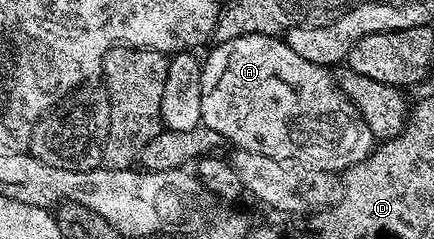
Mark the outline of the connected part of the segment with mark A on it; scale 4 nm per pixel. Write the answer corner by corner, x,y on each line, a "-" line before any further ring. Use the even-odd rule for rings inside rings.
270,35
238,36
237,39
226,40
225,43
216,42
213,47
213,50
208,54
208,59
206,57
203,59
200,71
200,79
202,80
202,112
204,113
203,125
214,128
220,134
221,139
228,141
229,138
233,142
231,145
236,148
260,150
271,158
293,158
296,162
317,166
319,170
331,170
333,172
343,172
349,166
366,160
366,156
372,154
378,142
376,135
372,134
366,124
366,120
361,118
358,108
354,108
352,101
340,91
339,86
336,85
335,77
331,73
328,75
330,70
327,65
320,65
303,59
284,40
274,40

